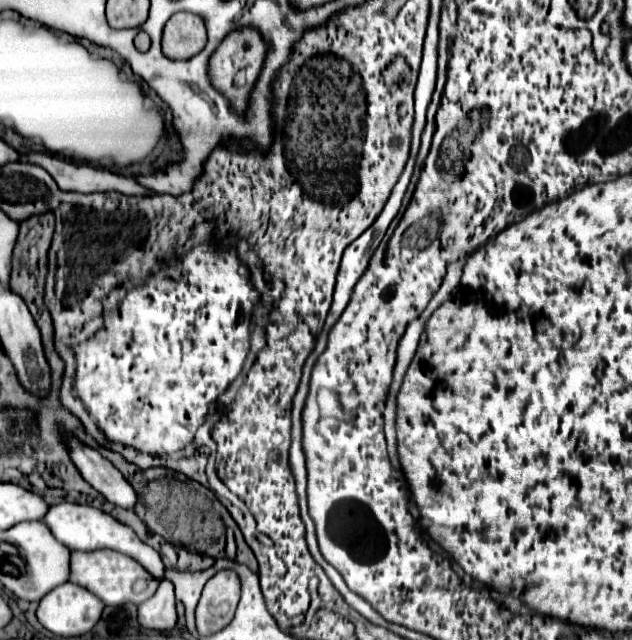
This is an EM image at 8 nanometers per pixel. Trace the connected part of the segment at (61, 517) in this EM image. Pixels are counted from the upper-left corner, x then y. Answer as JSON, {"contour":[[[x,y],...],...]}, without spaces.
{"contour":[[[70,502],[50,506],[50,510],[46,512],[42,522],[50,528],[52,536],[70,550],[82,550],[82,552],[102,550],[102,548],[116,550],[116,552],[122,552],[122,554],[134,558],[156,580],[164,578],[164,564],[160,560],[160,554],[152,546],[144,544],[136,536],[136,532],[132,532],[132,528],[120,524],[118,520],[112,520],[112,516],[108,516],[108,514],[104,514],[104,512],[100,512],[100,510],[92,508],[92,506],[78,506],[78,504],[70,504]]]}

